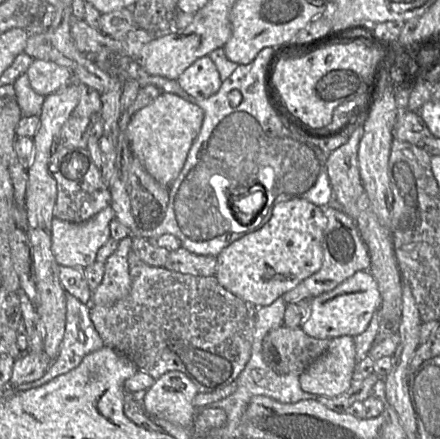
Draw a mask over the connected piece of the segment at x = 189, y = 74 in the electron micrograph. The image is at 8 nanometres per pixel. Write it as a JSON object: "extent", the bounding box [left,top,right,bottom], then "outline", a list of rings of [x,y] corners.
{"extent":[176,56,222,99],"outline":[[[209,56],[196,60],[176,80],[181,88],[196,99],[207,99],[222,85],[218,69]]]}

